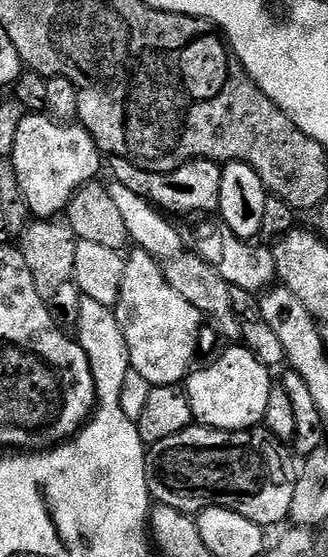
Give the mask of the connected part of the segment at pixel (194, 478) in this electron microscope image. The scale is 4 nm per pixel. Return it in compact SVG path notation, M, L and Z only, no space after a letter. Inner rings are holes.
M194 426L163 442L152 445L145 454L145 473L149 495L157 504L175 506L175 510L199 514L205 508L226 508L235 514L243 514L262 528L272 529L272 524L286 523L291 510L291 497L295 494L298 465L293 465L295 456L277 436L272 436L264 427L239 432L224 432L221 428Z

